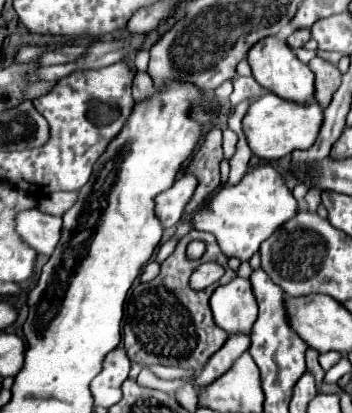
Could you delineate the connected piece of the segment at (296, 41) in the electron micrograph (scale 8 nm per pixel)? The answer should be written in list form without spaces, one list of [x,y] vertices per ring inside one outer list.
[[[298,29],[298,31],[292,31],[292,35],[288,37],[288,45],[290,45],[292,49],[298,49],[298,47],[302,47],[308,39],[310,39],[310,29]]]

